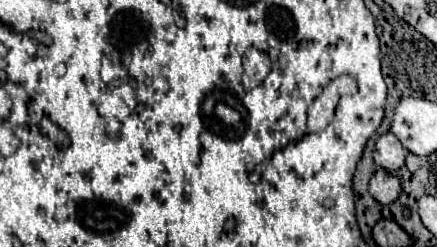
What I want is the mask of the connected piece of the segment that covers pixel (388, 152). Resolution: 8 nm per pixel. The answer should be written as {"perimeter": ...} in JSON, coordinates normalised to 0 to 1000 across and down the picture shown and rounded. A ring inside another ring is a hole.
{"perimeter":[[[888,530],[860,571],[860,611],[856,611],[860,668],[902,700],[924,668],[924,644],[929,644],[929,603],[920,595],[920,579],[906,563],[902,538]]]}

